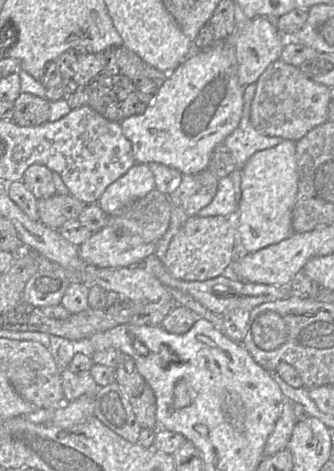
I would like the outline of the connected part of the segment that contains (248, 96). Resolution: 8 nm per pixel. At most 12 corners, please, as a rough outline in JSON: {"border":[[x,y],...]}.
{"border":[[256,82],[244,88],[242,117],[223,142],[237,171],[254,153],[275,147],[282,137],[252,126]]}

